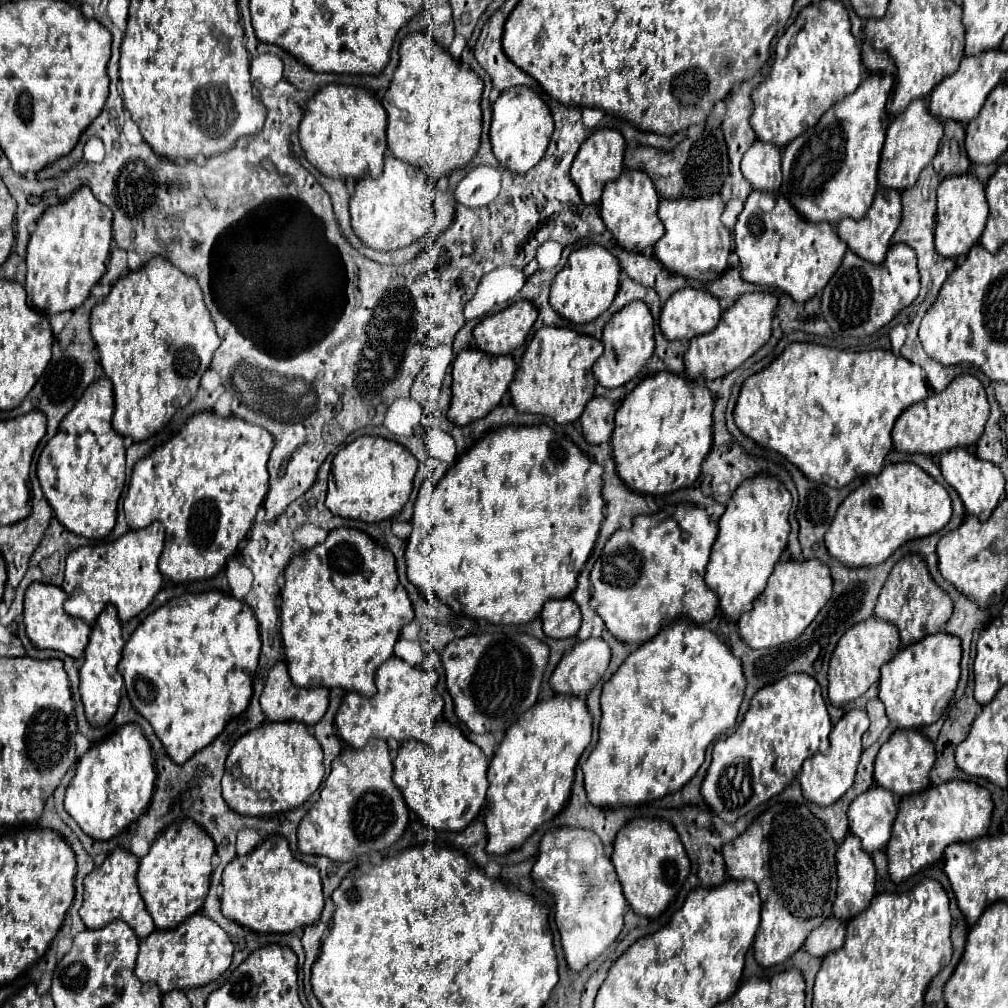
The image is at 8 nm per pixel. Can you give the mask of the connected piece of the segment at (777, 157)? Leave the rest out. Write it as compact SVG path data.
M757 139L743 155L741 171L753 189L777 191L781 185L781 149Z

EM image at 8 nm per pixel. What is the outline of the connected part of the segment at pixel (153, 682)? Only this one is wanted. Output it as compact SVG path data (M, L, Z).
M210 590L195 595L181 595L153 611L125 643L119 673L125 679L127 695L133 707L151 723L155 735L175 763L185 763L195 751L203 749L219 735L235 715L247 709L253 691L253 675L261 653L259 627L245 601Z

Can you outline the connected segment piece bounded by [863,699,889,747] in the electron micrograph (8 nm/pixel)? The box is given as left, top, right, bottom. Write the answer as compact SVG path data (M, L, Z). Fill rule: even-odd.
M873 699L867 703L867 713L869 713L871 725L863 735L863 747L871 747L879 739L879 735L885 731L885 727L889 725L889 719L885 715L885 707L879 699Z

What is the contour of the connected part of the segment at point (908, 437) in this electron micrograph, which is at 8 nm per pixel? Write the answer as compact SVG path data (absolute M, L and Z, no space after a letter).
M959 375L951 385L929 399L905 409L893 427L893 447L903 453L941 455L951 447L973 447L989 419L989 403L983 385L973 375Z

